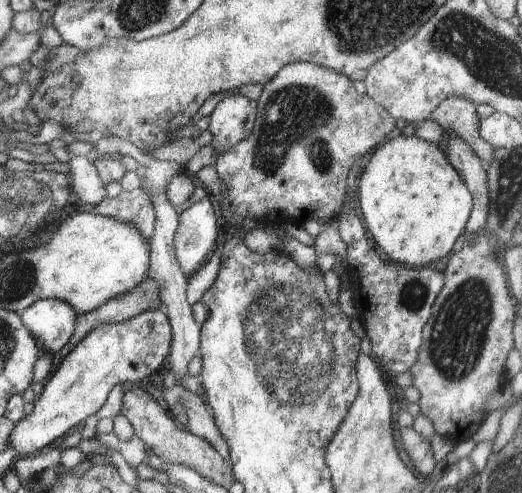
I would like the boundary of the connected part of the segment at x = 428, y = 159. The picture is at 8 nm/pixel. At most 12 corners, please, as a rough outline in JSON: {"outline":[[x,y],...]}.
{"outline":[[436,143],[365,158],[373,242],[423,267],[454,249],[474,196]]}

